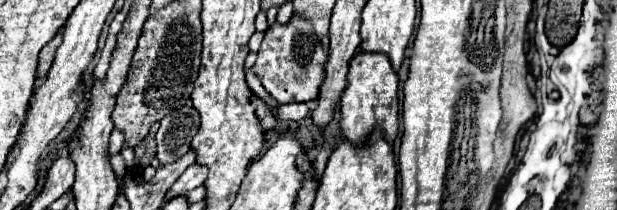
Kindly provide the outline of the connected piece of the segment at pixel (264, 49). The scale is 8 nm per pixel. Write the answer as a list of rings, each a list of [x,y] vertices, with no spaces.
[[[291,16],[287,24],[273,22],[263,38],[263,44],[257,52],[257,62],[253,66],[255,76],[261,80],[265,90],[279,102],[309,102],[317,100],[319,88],[323,82],[323,64],[327,60],[327,54],[323,50],[323,44],[315,40],[315,30],[303,16]]]

